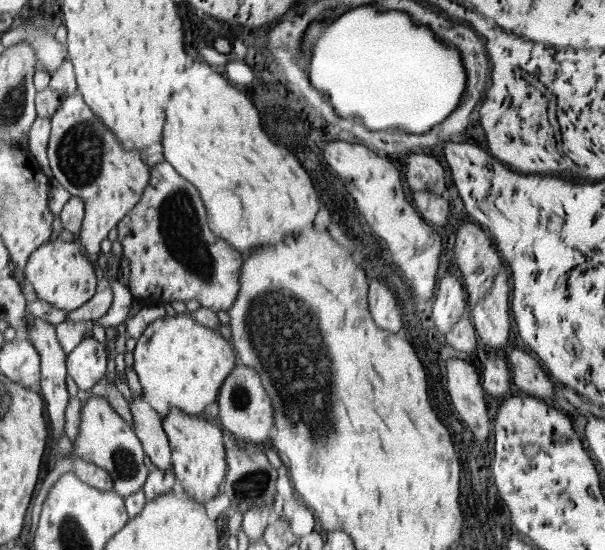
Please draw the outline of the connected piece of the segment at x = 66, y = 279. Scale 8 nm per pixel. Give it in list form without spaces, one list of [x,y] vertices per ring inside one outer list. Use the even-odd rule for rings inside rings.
[[[62,239],[47,241],[39,246],[27,260],[25,277],[27,277],[39,299],[56,309],[67,312],[83,306],[95,293],[97,276],[90,260],[81,254],[83,250],[78,242],[67,242]]]

